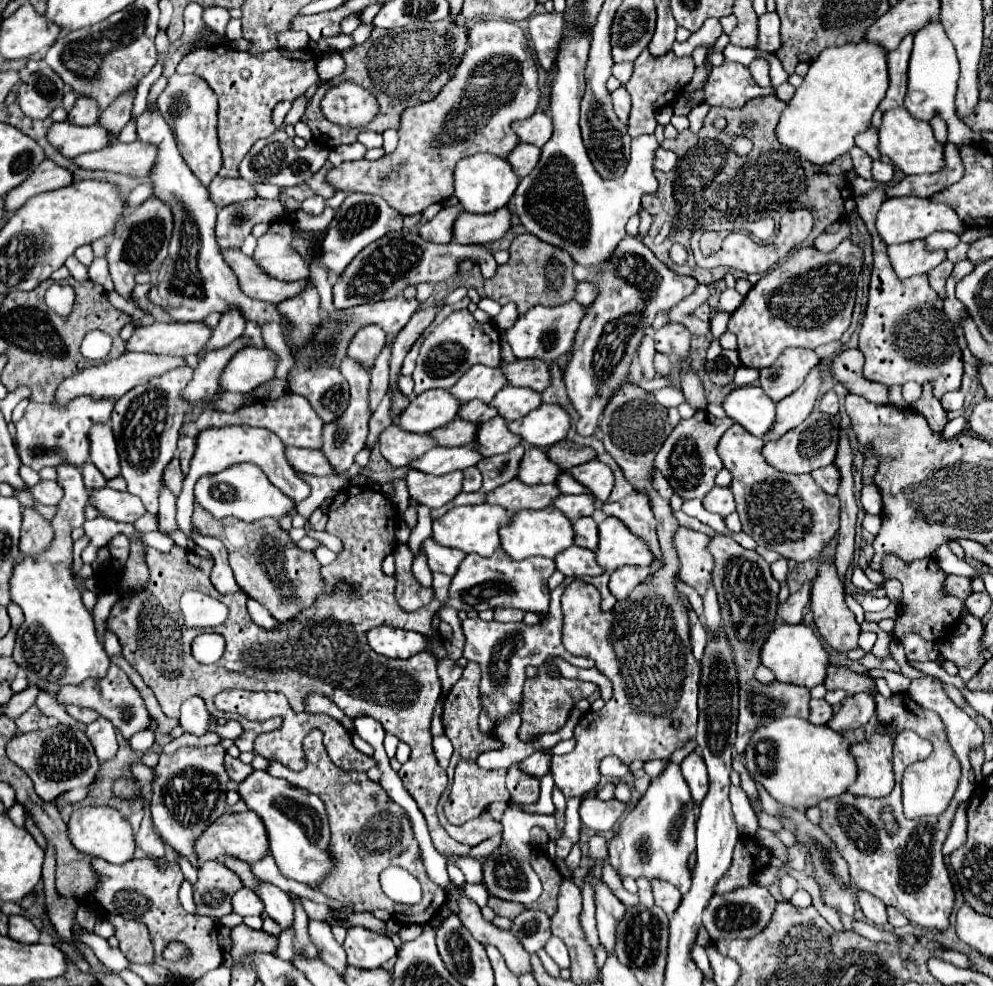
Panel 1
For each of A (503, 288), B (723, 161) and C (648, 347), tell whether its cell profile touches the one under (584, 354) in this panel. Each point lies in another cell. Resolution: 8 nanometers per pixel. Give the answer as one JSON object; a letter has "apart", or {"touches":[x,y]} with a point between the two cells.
{"A":{"touches":[574,275]},"B":{"touches":[659,258]},"C":{"touches":[641,340]}}

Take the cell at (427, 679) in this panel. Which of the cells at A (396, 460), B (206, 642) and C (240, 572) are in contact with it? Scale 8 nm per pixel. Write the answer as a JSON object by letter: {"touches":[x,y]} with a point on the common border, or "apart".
{"A":"apart","B":{"touches":[213,662]},"C":{"touches":[314,603]}}

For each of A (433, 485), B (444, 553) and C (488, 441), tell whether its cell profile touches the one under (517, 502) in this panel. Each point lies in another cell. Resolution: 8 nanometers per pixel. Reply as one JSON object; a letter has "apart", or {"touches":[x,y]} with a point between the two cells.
{"A":"apart","B":"apart","C":"apart"}

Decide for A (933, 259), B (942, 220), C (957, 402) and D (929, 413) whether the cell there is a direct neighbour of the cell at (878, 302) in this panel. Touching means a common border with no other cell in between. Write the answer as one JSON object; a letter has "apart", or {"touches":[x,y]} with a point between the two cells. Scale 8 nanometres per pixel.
{"A":{"touches":[894,269]},"B":{"touches":[876,227]},"C":{"touches":[949,391]},"D":{"touches":[931,390]}}

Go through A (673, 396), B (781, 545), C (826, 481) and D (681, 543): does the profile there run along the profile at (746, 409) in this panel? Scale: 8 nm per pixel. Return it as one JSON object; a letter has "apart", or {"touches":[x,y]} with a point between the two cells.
{"A":"apart","B":{"touches":[748,430]},"C":"apart","D":"apart"}

